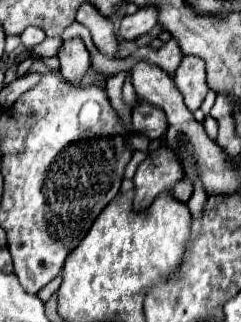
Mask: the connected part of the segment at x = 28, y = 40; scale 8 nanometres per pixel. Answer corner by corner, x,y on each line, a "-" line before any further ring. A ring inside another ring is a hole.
28,26
24,32
22,32
22,44
24,44
24,48
26,50
30,50
30,48
34,48
34,46
38,46
44,38
46,38
46,34
40,30
40,28
36,28
36,26

